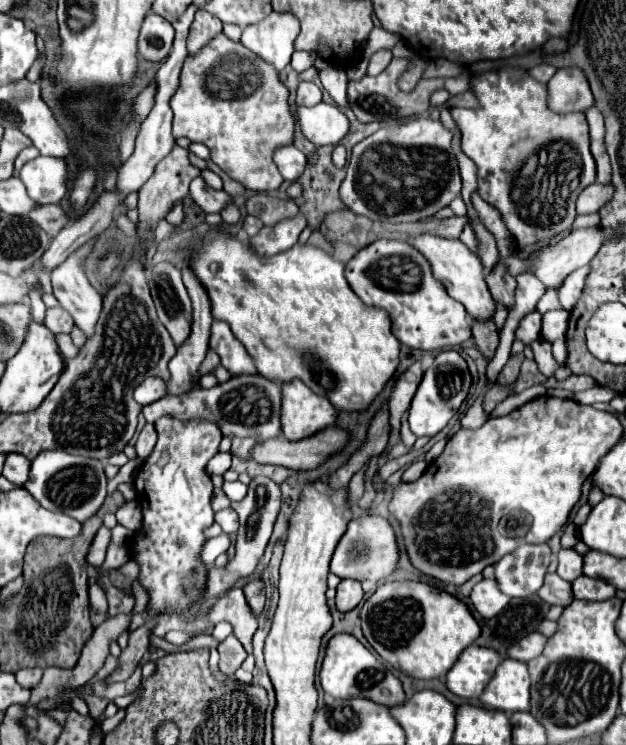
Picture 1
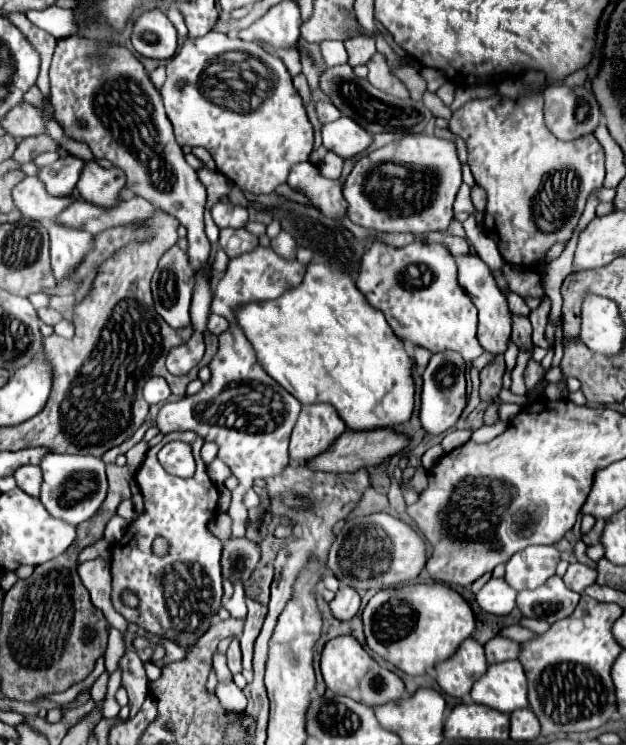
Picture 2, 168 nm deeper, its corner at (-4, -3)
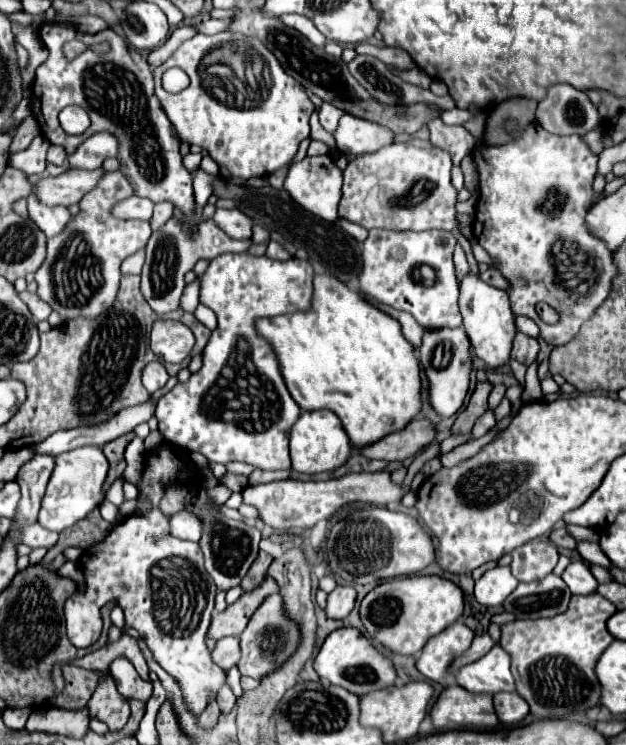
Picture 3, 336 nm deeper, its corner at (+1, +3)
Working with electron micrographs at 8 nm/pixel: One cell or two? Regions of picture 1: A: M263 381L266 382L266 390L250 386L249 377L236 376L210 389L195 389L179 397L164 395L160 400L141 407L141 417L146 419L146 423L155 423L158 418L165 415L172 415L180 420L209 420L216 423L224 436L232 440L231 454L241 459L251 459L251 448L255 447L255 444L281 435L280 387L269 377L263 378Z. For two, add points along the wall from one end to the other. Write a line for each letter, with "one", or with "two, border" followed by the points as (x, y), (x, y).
A: one

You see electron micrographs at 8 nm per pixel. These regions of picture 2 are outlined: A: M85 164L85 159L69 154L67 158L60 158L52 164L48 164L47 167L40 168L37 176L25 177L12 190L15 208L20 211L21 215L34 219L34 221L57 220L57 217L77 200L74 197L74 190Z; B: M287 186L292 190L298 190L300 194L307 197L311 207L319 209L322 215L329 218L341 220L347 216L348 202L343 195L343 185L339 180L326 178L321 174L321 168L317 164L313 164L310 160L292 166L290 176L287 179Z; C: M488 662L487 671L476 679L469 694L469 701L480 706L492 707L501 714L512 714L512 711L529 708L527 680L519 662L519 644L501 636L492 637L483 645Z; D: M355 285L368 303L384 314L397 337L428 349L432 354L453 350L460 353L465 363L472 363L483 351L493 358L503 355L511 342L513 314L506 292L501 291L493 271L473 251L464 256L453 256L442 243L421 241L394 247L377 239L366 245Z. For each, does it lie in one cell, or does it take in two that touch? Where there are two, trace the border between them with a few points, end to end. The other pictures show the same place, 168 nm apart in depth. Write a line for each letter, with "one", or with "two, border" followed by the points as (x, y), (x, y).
A: two, border (37, 175), (49, 193), (58, 196), (73, 194)
B: one
C: two, border (518, 660), (513, 658), (489, 665)
D: two, border (455, 256), (458, 284), (475, 306), (477, 319), (476, 338), (483, 350)

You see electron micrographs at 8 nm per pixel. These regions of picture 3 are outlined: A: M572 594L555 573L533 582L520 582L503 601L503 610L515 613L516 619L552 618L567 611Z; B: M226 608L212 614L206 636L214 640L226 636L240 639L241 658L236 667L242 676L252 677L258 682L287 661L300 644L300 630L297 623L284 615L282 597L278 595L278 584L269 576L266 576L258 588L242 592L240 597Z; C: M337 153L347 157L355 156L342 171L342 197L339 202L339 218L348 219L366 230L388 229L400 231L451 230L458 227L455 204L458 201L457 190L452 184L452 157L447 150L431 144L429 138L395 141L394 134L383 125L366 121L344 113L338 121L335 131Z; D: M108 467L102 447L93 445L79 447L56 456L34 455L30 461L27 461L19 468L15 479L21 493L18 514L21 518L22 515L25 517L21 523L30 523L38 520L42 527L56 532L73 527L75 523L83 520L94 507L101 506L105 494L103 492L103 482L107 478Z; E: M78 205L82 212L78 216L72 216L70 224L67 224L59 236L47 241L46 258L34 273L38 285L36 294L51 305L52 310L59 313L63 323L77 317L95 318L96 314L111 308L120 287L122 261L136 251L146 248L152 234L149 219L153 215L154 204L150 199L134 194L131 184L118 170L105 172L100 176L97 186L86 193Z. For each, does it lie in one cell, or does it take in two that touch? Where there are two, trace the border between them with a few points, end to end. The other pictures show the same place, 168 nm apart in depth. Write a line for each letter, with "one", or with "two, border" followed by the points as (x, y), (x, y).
A: one
B: two, border (277, 593), (270, 593), (262, 600), (248, 618), (239, 637)
C: two, border (391, 143), (384, 144), (372, 152), (364, 152), (355, 156)
D: two, border (55, 456), (39, 505), (38, 519)
E: two, border (133, 194), (119, 200), (110, 209), (111, 214), (116, 218), (148, 220)

